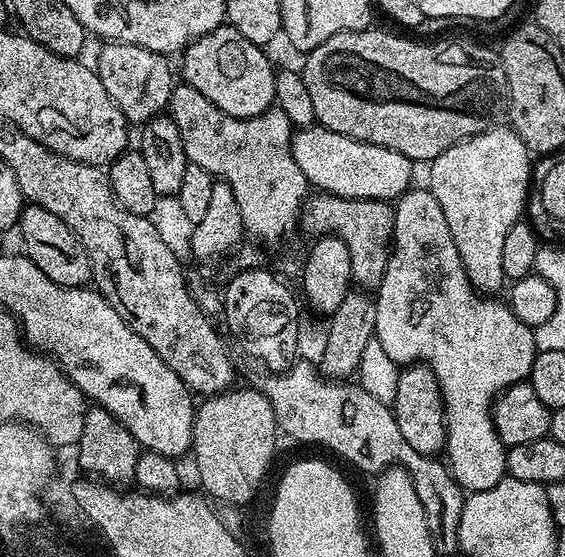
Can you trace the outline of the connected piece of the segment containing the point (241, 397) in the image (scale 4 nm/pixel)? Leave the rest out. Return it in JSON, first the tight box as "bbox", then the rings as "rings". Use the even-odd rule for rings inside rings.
{"bbox":[191,387,279,506],"rings":[[[233,387],[224,393],[215,394],[211,398],[206,398],[202,403],[196,408],[195,419],[194,419],[194,429],[193,429],[193,441],[191,448],[191,455],[195,457],[195,465],[197,467],[197,473],[199,479],[204,487],[204,489],[213,497],[220,502],[226,504],[233,504],[236,506],[246,506],[257,493],[273,459],[275,453],[275,437],[279,435],[279,428],[276,423],[276,417],[273,415],[272,405],[269,403],[268,399],[262,392],[250,387]]]}

